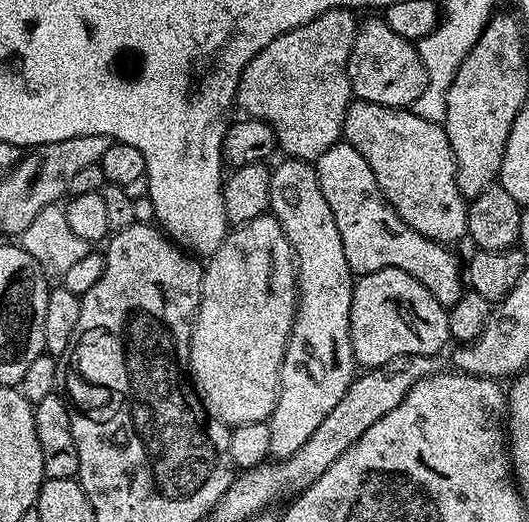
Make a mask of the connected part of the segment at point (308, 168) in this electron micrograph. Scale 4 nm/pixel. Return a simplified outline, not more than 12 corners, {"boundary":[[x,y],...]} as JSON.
{"boundary":[[315,168],[271,170],[296,318],[268,416],[294,455],[346,395],[354,274]]}

